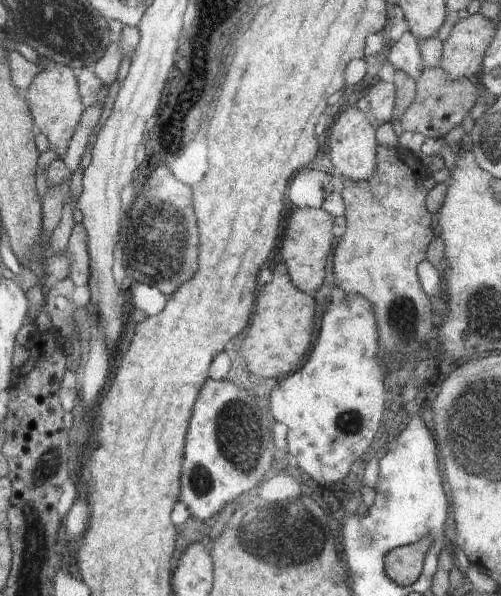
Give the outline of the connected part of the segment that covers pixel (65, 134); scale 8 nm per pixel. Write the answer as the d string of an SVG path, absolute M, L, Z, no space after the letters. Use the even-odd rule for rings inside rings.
M39 56L35 64L42 70L32 80L28 92L33 123L48 138L50 150L54 150L59 159L63 161L76 125L80 122L80 116L85 110L80 98L77 78L74 77L74 71L66 63L55 63L53 60Z

